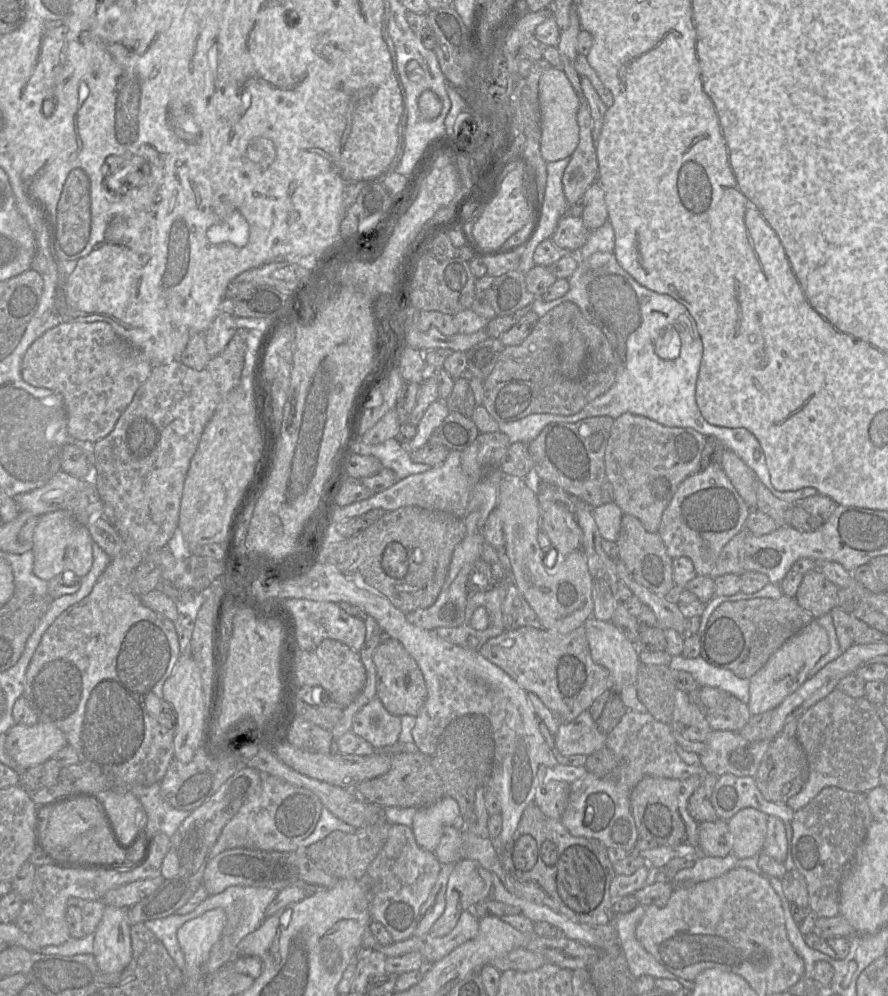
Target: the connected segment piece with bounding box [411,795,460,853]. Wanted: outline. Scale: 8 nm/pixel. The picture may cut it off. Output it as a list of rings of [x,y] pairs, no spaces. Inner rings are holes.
[[[447,795],[426,808],[418,809],[411,827],[417,844],[434,853],[444,828],[452,826],[459,815],[458,803]]]

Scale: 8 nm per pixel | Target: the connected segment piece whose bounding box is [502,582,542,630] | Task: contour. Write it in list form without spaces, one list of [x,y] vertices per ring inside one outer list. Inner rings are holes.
[[[512,582],[508,585],[507,593],[502,603],[502,613],[505,630],[524,626],[542,628],[536,613]]]

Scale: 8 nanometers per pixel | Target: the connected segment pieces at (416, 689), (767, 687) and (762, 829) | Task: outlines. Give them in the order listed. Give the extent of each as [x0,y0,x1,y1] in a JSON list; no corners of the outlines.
[[373,638,427,716],[747,619,829,714],[727,808,768,859]]

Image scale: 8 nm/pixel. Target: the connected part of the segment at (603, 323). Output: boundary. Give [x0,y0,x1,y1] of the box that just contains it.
[498,252,818,504]

